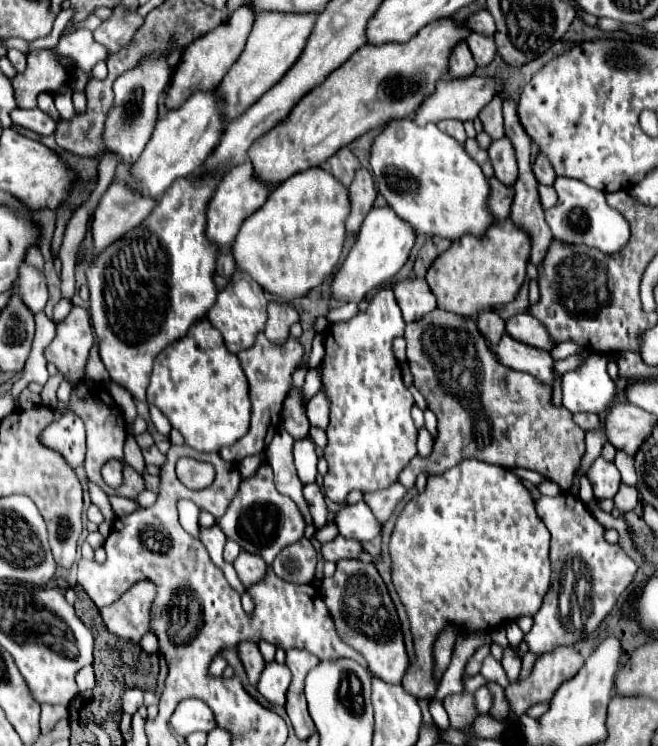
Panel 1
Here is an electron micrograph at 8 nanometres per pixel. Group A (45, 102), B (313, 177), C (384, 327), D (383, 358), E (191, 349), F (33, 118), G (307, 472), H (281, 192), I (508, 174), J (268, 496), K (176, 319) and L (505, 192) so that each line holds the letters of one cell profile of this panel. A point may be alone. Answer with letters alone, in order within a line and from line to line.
A
B H
C D
E
F
G
I
J
K
L

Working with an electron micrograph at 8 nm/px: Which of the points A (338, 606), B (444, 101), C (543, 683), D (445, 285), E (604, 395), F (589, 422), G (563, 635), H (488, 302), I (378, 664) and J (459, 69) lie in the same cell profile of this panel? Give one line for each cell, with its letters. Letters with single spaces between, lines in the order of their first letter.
A I
B
C
D H
E
F
G
J

